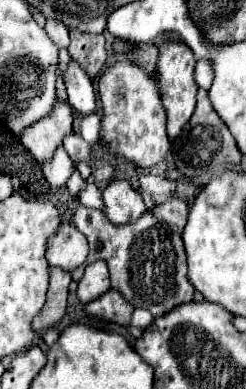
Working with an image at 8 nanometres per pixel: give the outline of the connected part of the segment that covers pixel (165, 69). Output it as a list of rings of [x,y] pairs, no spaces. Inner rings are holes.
[[[168,42],[160,48],[160,58],[158,58],[158,82],[162,86],[162,104],[166,108],[168,114],[168,138],[174,140],[182,128],[186,126],[186,122],[190,120],[190,116],[196,110],[196,82],[192,78],[194,74],[194,66],[196,66],[196,58],[194,54],[188,50],[188,46],[184,46],[182,42]]]

